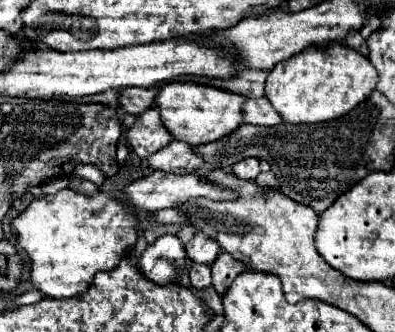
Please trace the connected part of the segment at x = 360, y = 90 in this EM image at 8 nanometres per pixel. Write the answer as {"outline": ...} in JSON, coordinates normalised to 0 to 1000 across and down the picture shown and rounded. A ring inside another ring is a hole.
{"outline":[[[843,130],[828,148],[787,142],[727,184],[711,184],[671,244],[671,292],[716,352],[716,364],[777,377],[838,364],[884,340],[939,286],[949,256],[954,214],[934,178],[868,130]]]}

